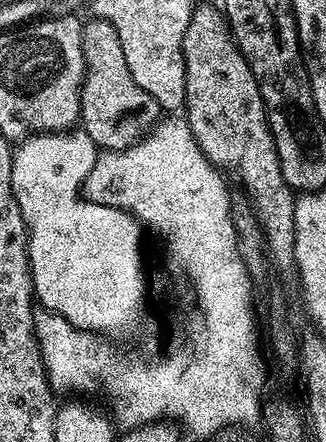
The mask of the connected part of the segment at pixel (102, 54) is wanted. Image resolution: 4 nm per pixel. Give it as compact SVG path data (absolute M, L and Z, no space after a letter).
M93 17L89 21L84 24L85 76L80 94L80 124L99 149L120 151L147 135L159 123L162 109L134 81L118 30L105 19Z

